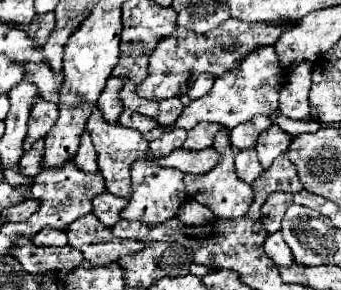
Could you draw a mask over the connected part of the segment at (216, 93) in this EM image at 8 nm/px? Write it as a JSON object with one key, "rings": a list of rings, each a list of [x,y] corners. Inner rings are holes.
{"rings":[[[264,45],[254,51],[250,51],[246,57],[240,59],[240,63],[226,71],[224,75],[216,77],[214,87],[200,99],[192,101],[184,111],[180,113],[176,127],[192,129],[200,121],[216,121],[220,125],[226,125],[232,129],[234,125],[240,125],[244,121],[250,121],[254,115],[272,115],[280,109],[280,89],[288,79],[288,69],[280,63],[274,45]]]}

